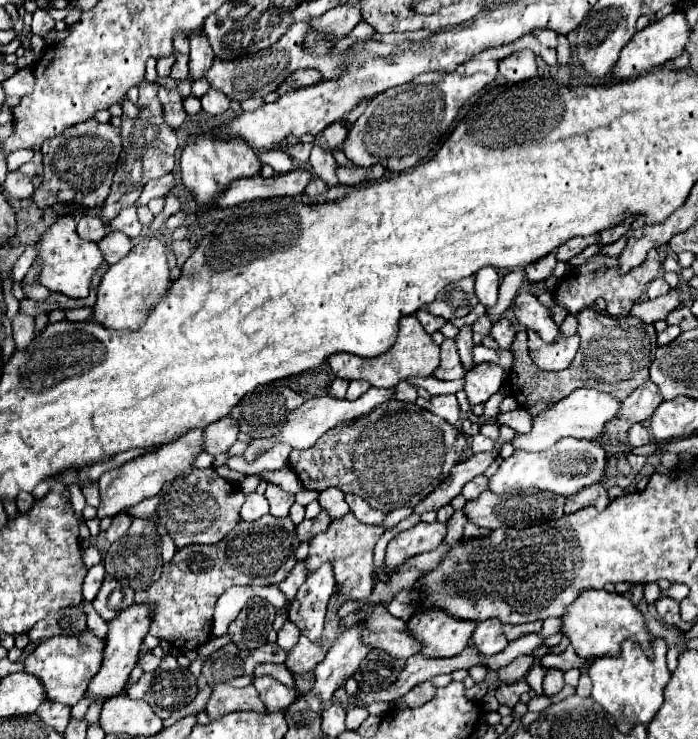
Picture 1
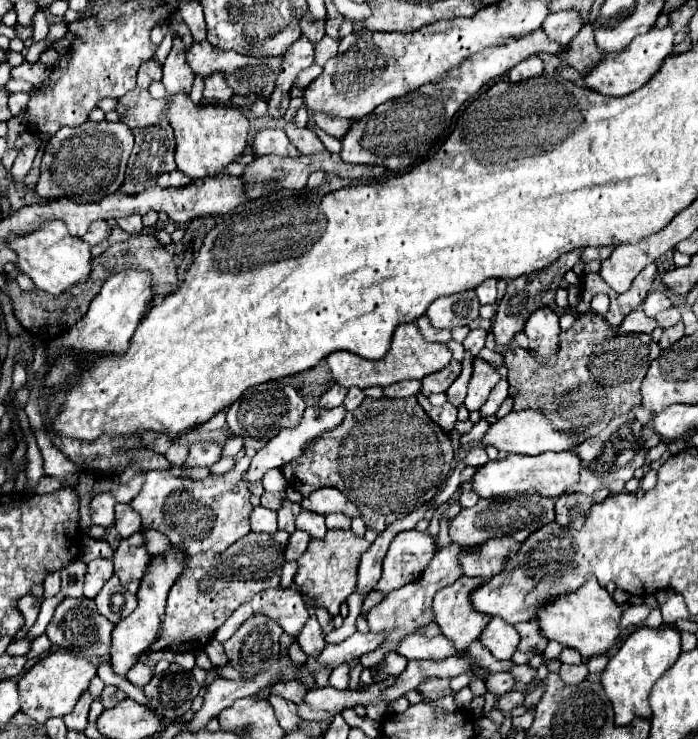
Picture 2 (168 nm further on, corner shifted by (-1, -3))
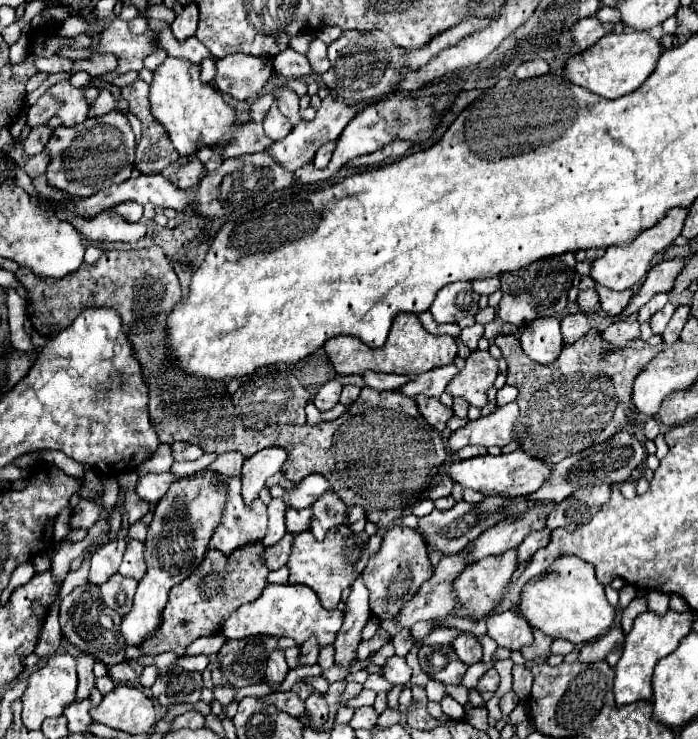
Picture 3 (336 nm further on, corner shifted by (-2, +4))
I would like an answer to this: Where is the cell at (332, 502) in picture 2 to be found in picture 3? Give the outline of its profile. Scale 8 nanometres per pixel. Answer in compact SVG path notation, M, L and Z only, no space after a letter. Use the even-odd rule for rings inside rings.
M310 475L310 477L302 479L302 483L298 483L296 489L290 489L288 491L288 505L290 507L296 507L296 509L310 507L326 491L332 491L330 481L324 479L322 475Z

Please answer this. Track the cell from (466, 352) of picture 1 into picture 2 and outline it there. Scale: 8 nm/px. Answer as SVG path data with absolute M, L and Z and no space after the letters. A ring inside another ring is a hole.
M465 352L463 372L461 372L461 376L449 386L449 390L447 390L449 402L451 402L455 408L463 406L463 400L465 400L465 394L467 394L467 384L469 384L469 380L471 380L471 358L473 358L473 356L471 356L469 352Z

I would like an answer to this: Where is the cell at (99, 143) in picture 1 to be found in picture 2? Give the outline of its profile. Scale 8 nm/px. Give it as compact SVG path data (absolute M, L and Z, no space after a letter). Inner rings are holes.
M87 120L83 126L77 128L61 128L57 134L51 136L45 152L43 152L43 162L41 162L41 178L37 182L37 194L47 200L57 200L57 198L73 198L75 202L97 202L105 198L107 194L113 194L119 190L123 184L127 160L133 148L133 132L129 126L123 122L91 122Z

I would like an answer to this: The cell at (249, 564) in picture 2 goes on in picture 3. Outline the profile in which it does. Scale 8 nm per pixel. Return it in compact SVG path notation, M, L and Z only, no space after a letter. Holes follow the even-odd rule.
M262 541L238 547L230 555L208 549L204 561L194 569L194 573L170 589L170 597L162 613L162 623L158 631L140 645L140 649L148 655L158 655L164 651L184 655L186 647L194 639L220 633L228 615L232 615L232 611L236 611L242 603L258 599L266 587L270 569L264 565L264 551L266 545Z

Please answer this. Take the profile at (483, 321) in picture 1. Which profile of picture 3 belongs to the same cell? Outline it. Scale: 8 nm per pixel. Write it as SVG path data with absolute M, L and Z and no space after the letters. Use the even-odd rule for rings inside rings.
M476 323L476 325L472 325L472 327L462 329L462 333L460 333L460 341L462 341L464 345L468 345L470 351L476 351L476 349L478 349L478 341L480 341L482 335L484 335L484 327Z

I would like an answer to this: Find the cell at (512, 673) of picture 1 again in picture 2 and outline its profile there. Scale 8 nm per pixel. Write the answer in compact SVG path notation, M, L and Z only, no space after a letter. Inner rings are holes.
M499 672L499 674L489 674L487 680L485 680L485 684L487 684L487 690L489 690L491 694L503 696L503 694L507 694L507 692L513 690L515 680L511 678L509 672Z

